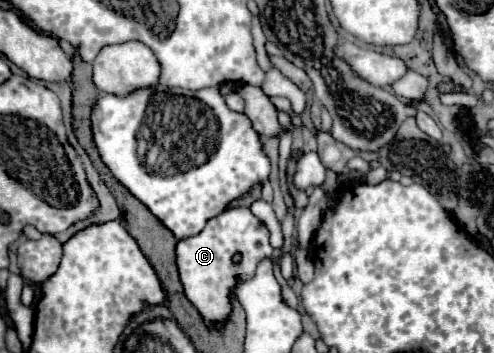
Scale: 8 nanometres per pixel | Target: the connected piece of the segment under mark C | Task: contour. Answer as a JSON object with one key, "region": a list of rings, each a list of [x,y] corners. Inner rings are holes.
{"region":[[[226,208],[220,216],[212,218],[200,234],[178,242],[178,270],[186,296],[210,322],[222,322],[222,314],[226,314],[226,306],[230,306],[230,302],[226,302],[226,290],[234,290],[236,278],[250,278],[262,258],[272,258],[274,248],[268,236],[268,228],[248,208]],[[234,252],[242,254],[240,264],[232,262]]]}

